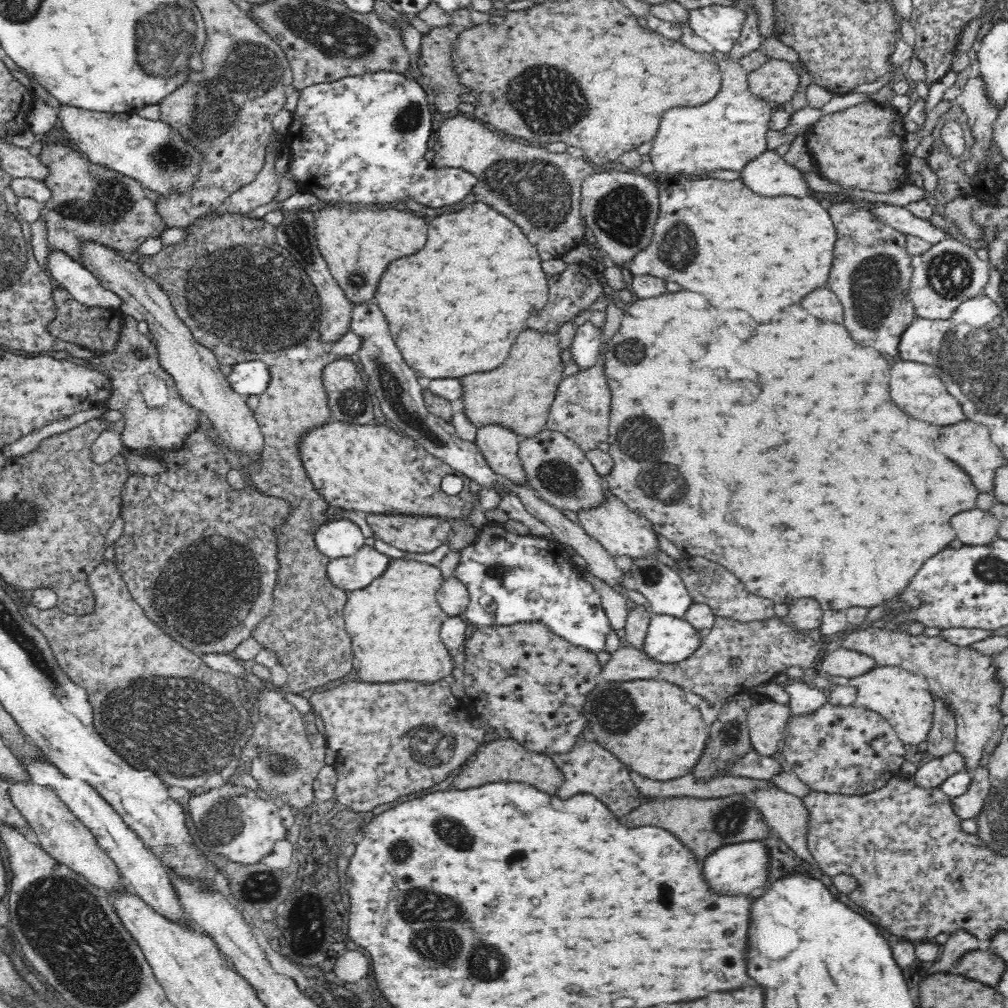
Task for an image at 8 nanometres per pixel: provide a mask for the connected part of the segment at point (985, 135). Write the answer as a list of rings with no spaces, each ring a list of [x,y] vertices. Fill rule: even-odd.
[[[981,76],[966,79],[966,85],[961,92],[954,102],[964,109],[973,136],[970,158],[961,167],[969,176],[976,176],[980,174],[978,168],[982,160],[990,154],[988,150],[993,144],[994,120],[999,111],[987,97],[985,82]]]

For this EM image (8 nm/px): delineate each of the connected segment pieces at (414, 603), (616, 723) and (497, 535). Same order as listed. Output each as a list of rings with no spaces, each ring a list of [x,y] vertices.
[[[391,559],[384,574],[360,592],[347,592],[343,607],[346,630],[352,638],[358,678],[362,682],[414,680],[432,684],[450,676],[456,664],[438,632],[446,614],[436,604],[436,590],[445,577],[439,567],[414,559]]]
[[[662,679],[600,681],[589,692],[583,715],[597,743],[609,750],[622,764],[630,766],[646,778],[668,781],[688,774],[696,766],[709,738],[709,727],[700,718],[700,710],[686,702],[685,693],[678,685]]]
[[[488,522],[479,528],[477,538],[458,551],[458,566],[454,577],[467,586],[470,602],[464,613],[467,622],[477,627],[510,626],[516,622],[541,622],[554,634],[574,646],[599,653],[605,650],[606,636],[612,632],[611,622],[601,603],[601,596],[584,579],[580,569],[570,560],[566,548],[556,540],[506,531],[502,524]]]

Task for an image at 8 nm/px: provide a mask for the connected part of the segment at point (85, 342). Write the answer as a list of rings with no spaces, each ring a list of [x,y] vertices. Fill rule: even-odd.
[[[56,284],[53,287],[53,299],[57,310],[52,321],[49,322],[48,330],[52,336],[83,346],[96,355],[112,352],[116,348],[116,342],[122,332],[121,309],[89,307],[78,302],[64,287]]]

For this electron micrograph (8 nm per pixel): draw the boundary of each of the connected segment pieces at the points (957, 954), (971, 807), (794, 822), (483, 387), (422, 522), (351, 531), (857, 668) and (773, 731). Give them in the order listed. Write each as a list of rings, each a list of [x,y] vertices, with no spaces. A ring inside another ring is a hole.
[[[957,930],[957,932],[950,934],[948,941],[941,946],[939,959],[934,961],[934,964],[923,974],[930,976],[930,974],[936,974],[936,972],[952,973],[952,970],[959,964],[962,956],[983,947],[984,943],[978,941],[974,935],[965,932],[965,930]]]
[[[978,766],[974,772],[974,778],[971,778],[968,790],[952,799],[954,813],[961,820],[976,818],[977,814],[982,812],[982,807],[984,806],[990,787],[991,782],[987,767]]]
[[[779,787],[756,789],[755,803],[762,816],[771,826],[771,830],[784,841],[802,860],[809,862],[818,870],[817,861],[813,859],[807,847],[808,811],[800,798],[788,794]]]
[[[526,328],[518,334],[506,362],[500,368],[462,378],[464,415],[477,428],[499,424],[522,438],[534,436],[547,429],[549,412],[562,376],[564,364],[557,334]]]
[[[368,514],[366,522],[380,540],[408,554],[426,554],[448,541],[451,523],[438,517]]]
[[[348,518],[323,523],[314,536],[317,549],[327,558],[352,556],[366,544],[360,527]]]
[[[835,644],[830,650],[824,651],[819,662],[830,678],[845,676],[851,679],[877,667],[877,662],[871,656],[845,649],[838,644]]]
[[[772,700],[753,702],[747,714],[753,749],[762,756],[778,757],[790,717],[789,705]]]

